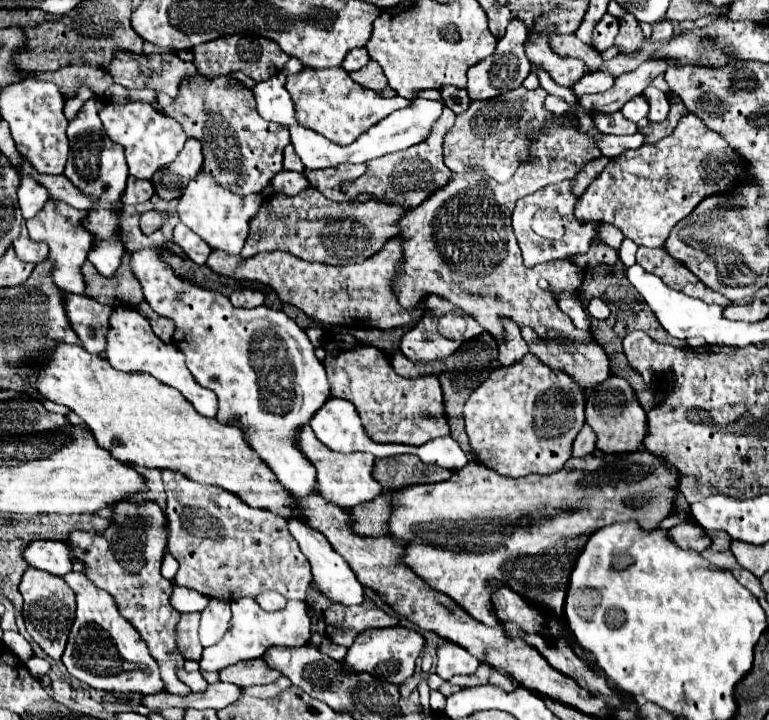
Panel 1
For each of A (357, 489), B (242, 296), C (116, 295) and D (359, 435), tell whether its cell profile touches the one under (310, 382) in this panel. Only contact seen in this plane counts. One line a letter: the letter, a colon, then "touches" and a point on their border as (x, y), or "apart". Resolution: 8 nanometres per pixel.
A: touches (305, 455)
B: touches (244, 307)
C: touches (136, 276)
D: touches (318, 409)

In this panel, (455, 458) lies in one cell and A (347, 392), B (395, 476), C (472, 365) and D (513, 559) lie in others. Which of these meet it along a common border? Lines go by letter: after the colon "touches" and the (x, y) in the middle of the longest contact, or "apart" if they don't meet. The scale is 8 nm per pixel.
A: touches (434, 439)
B: touches (434, 464)
C: touches (460, 447)
D: touches (462, 467)

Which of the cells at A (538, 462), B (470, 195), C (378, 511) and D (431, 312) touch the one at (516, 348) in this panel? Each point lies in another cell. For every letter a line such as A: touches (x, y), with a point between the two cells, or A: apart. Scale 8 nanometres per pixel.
A: touches (517, 362)
B: touches (504, 327)
C: apart
D: apart

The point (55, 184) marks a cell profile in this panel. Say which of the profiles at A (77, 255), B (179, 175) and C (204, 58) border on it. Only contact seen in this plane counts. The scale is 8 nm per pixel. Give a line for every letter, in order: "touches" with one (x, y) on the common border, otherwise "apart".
A: touches (69, 204)
B: apart
C: apart

